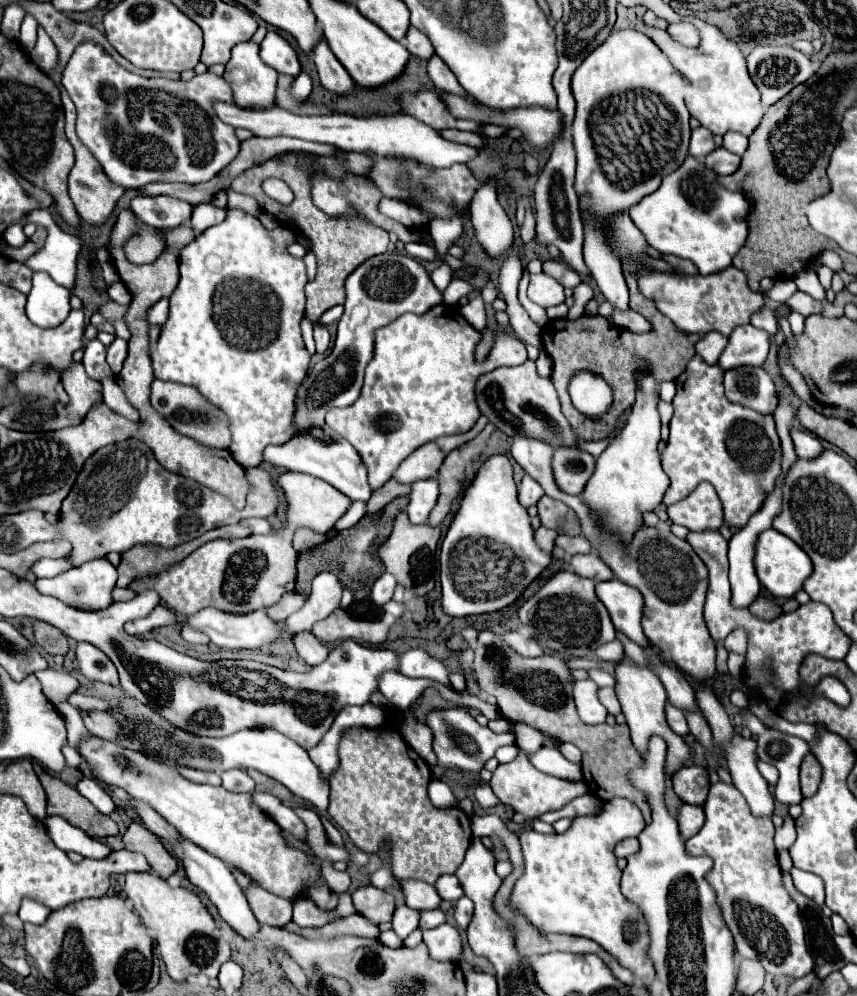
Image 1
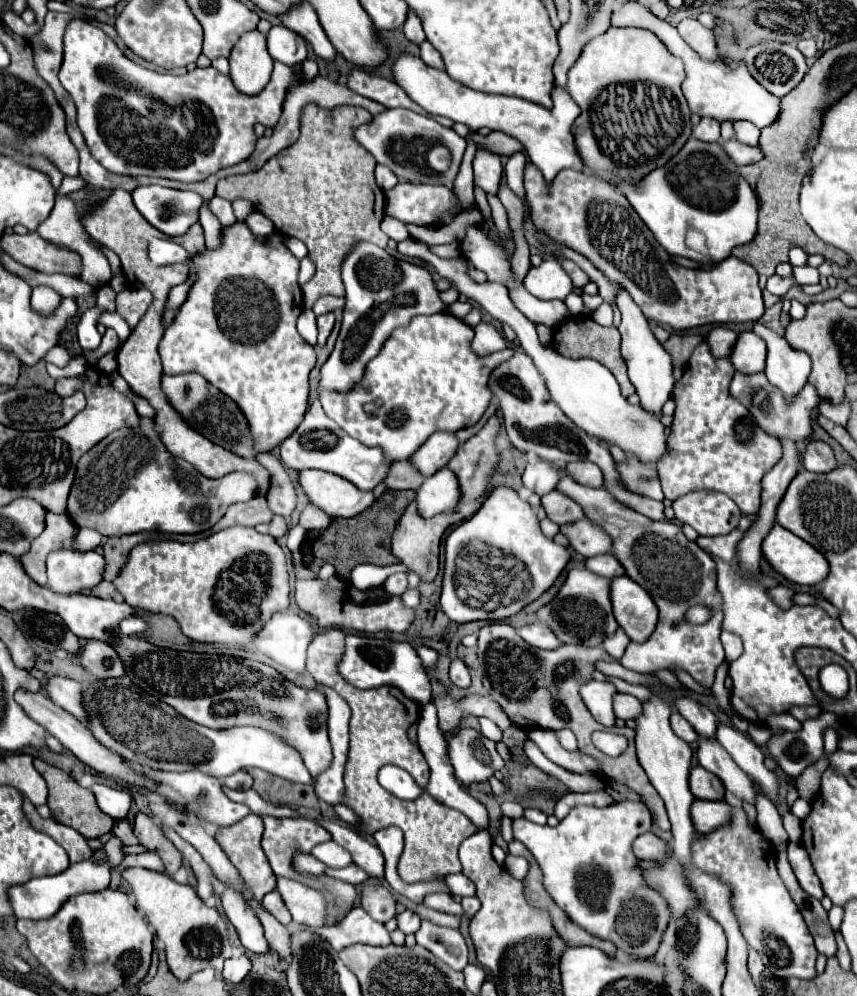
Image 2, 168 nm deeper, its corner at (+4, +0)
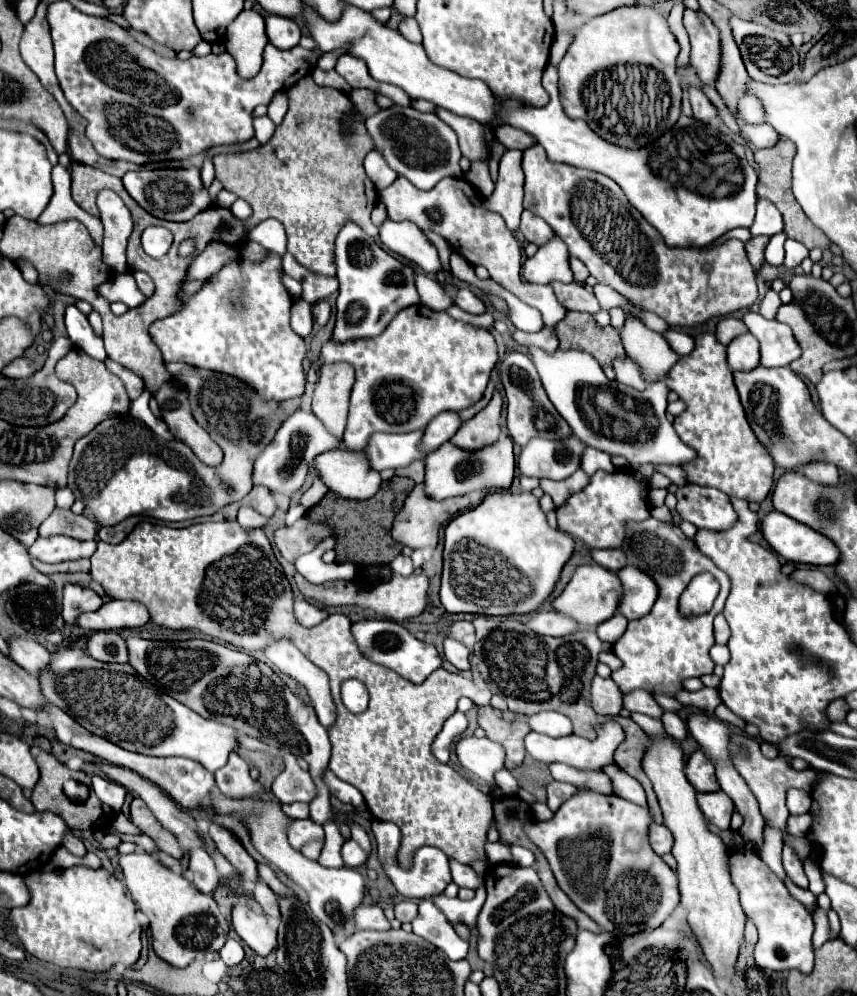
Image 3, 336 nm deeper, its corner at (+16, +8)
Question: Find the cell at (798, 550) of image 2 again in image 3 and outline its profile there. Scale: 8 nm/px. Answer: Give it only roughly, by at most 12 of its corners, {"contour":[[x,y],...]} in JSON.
{"contour":[[772,511],[762,521],[784,559],[834,565],[840,551],[812,527]]}

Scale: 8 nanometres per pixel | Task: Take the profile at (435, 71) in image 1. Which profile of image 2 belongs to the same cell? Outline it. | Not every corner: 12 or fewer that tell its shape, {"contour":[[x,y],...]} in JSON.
{"contour":[[428,41],[420,45],[420,59],[444,71],[440,53]]}

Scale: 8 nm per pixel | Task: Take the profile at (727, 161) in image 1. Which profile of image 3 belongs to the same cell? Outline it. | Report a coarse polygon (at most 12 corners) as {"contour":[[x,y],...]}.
{"contour":[[742,125],[756,149],[778,143],[780,133],[768,125]]}

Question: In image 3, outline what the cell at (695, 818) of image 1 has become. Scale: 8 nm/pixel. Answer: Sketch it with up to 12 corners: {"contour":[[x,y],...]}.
{"contour":[[698,793],[704,817],[730,829],[734,801],[724,793]]}

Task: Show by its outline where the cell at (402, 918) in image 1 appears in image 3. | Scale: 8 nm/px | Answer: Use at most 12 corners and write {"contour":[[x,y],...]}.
{"contour":[[412,899],[394,907],[400,923],[410,923],[418,915],[418,903]]}

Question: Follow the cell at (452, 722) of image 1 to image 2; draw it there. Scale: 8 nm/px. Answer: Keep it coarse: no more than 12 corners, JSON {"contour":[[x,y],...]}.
{"contour":[[476,729],[446,735],[448,761],[464,785],[506,765]]}

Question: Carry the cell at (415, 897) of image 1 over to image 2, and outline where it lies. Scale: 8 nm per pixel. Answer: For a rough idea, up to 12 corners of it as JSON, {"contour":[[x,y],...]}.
{"contour":[[428,893],[424,905],[436,911],[462,915],[462,907],[448,893]]}

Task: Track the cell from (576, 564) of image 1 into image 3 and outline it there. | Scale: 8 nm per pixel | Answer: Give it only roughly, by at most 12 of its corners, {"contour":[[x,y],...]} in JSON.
{"contour":[[594,549],[592,559],[604,569],[626,567],[622,549]]}

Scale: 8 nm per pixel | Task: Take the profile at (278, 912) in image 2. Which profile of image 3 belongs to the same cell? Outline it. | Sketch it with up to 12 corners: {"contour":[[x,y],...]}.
{"contour":[[266,883],[254,887],[254,899],[266,915],[278,919],[278,897]]}

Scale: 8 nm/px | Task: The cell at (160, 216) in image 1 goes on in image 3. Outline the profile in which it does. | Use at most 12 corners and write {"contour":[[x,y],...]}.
{"contour":[[200,169],[128,171],[148,213],[190,221],[210,207]]}

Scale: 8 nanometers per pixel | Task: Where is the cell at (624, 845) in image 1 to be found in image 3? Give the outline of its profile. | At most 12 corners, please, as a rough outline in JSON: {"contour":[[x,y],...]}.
{"contour":[[652,823],[650,843],[658,855],[672,851],[674,837],[666,825]]}

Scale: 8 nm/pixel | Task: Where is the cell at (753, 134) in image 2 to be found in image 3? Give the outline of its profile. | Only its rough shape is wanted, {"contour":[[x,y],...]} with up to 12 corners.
{"contour":[[740,99],[738,113],[746,123],[764,123],[760,99]]}

